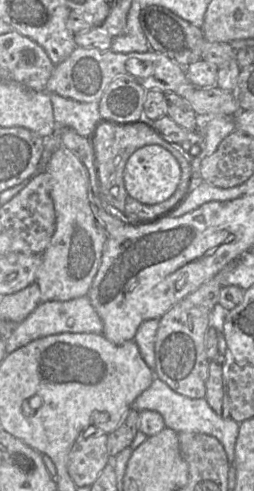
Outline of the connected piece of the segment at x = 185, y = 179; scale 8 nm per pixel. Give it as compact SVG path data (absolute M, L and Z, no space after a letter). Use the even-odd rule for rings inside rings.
M102 124L98 127L93 140L95 164L97 169L99 190L104 203L107 206L107 211L113 215L116 215L123 222L128 222L128 219L123 215L130 214L136 211L138 214L145 216L151 216L166 209L173 204L180 195L188 189L188 185L191 179L191 162L188 157L180 154L178 150L172 147L158 132L144 125L132 125L132 126L115 126L110 124ZM156 144L162 146L171 152L178 160L181 167L181 179L176 191L167 200L157 204L143 204L128 196L124 187L124 169L128 158L139 148Z

